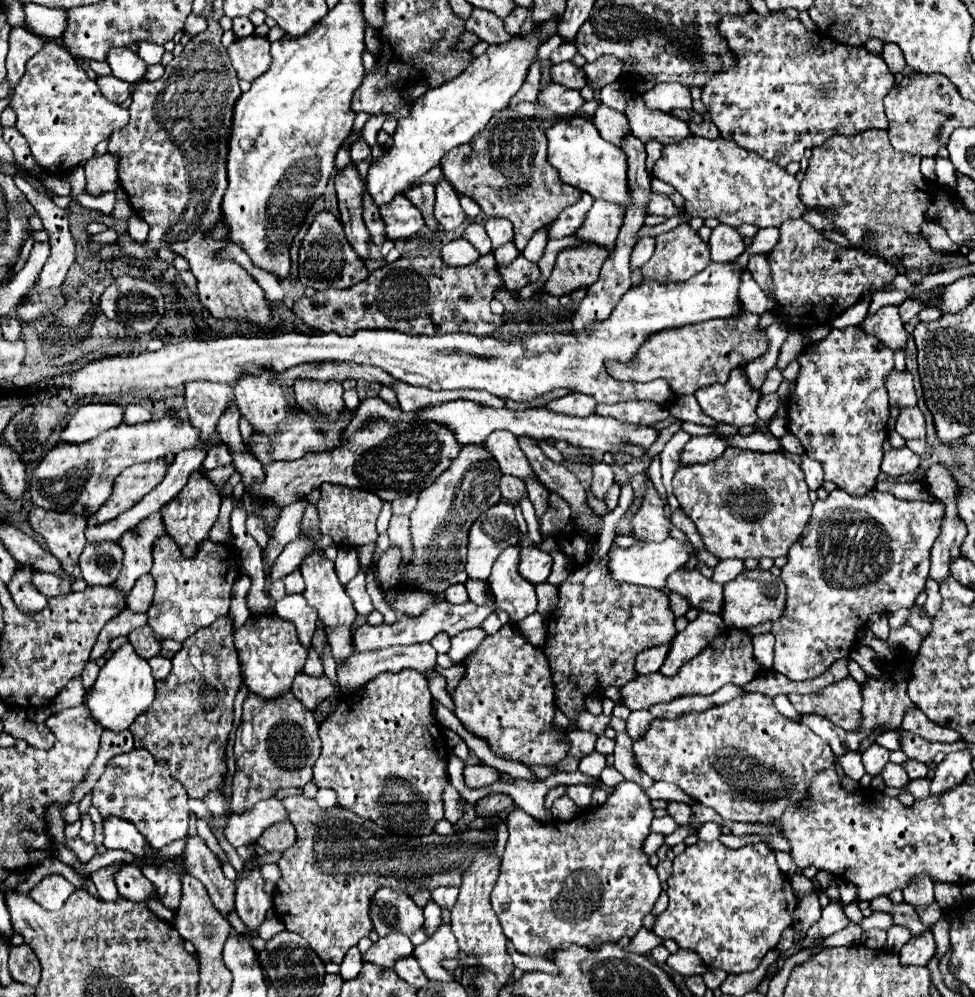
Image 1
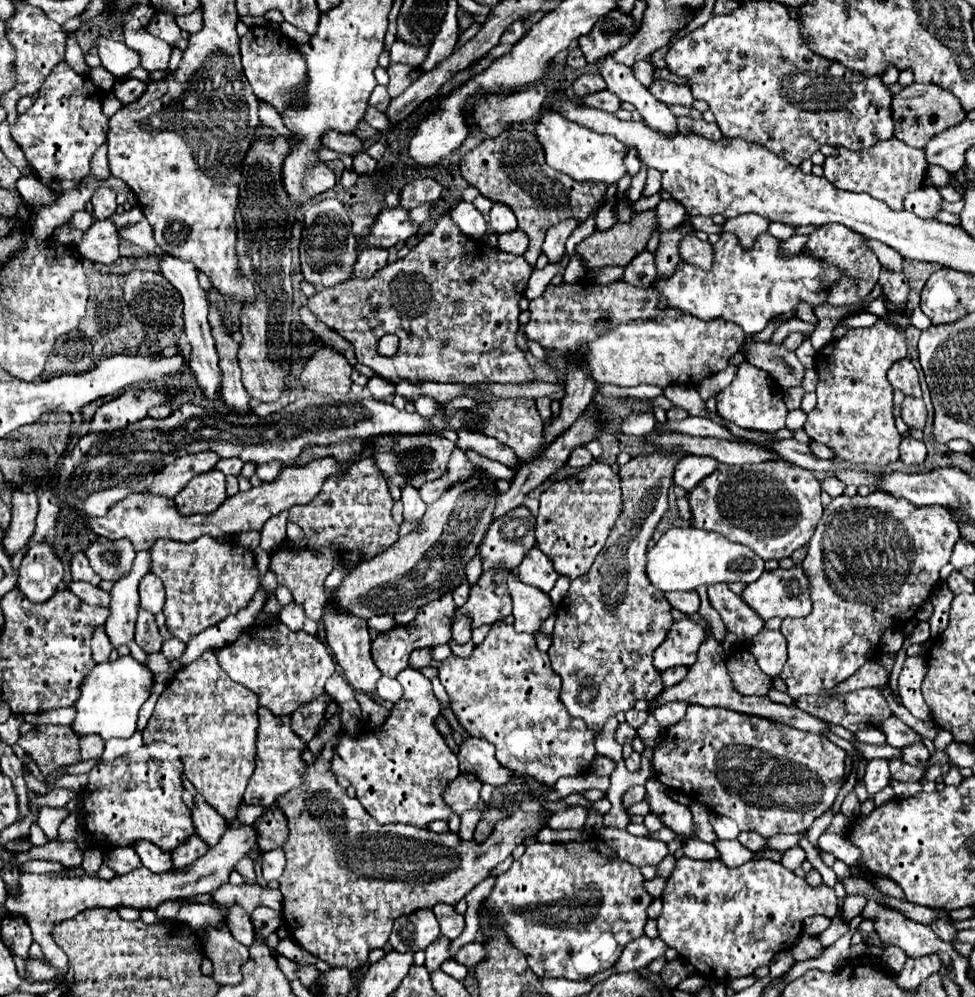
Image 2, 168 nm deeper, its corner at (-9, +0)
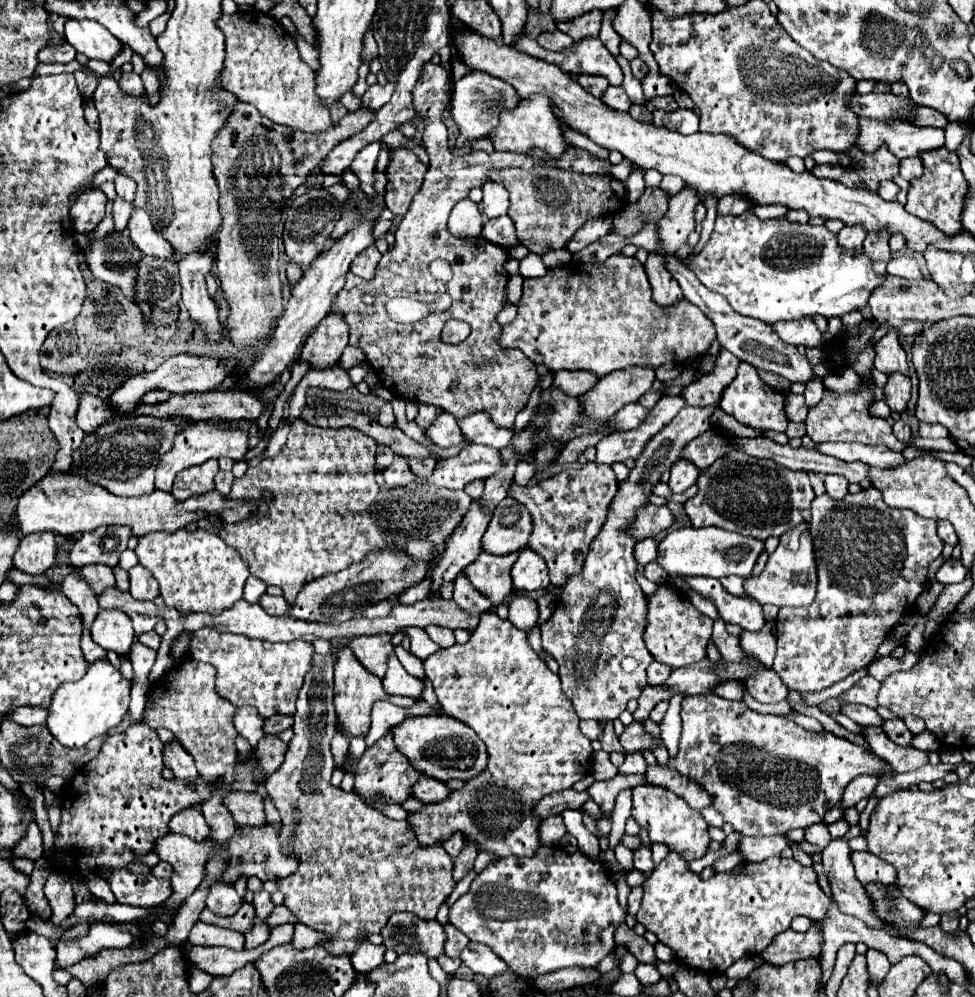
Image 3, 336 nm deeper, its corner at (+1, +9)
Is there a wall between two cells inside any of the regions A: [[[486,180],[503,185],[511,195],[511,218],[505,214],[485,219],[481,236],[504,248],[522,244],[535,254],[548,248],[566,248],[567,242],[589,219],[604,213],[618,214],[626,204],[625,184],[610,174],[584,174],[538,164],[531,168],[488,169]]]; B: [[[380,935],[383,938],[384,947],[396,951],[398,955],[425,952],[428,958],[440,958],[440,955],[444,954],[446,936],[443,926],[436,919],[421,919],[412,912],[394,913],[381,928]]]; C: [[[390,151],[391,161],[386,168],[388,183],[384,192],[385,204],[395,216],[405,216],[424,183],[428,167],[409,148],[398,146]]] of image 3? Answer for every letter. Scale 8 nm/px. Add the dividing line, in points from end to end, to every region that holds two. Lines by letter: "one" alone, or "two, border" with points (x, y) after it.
A: two, border (510, 218), (515, 231), (520, 243)
B: one
C: one

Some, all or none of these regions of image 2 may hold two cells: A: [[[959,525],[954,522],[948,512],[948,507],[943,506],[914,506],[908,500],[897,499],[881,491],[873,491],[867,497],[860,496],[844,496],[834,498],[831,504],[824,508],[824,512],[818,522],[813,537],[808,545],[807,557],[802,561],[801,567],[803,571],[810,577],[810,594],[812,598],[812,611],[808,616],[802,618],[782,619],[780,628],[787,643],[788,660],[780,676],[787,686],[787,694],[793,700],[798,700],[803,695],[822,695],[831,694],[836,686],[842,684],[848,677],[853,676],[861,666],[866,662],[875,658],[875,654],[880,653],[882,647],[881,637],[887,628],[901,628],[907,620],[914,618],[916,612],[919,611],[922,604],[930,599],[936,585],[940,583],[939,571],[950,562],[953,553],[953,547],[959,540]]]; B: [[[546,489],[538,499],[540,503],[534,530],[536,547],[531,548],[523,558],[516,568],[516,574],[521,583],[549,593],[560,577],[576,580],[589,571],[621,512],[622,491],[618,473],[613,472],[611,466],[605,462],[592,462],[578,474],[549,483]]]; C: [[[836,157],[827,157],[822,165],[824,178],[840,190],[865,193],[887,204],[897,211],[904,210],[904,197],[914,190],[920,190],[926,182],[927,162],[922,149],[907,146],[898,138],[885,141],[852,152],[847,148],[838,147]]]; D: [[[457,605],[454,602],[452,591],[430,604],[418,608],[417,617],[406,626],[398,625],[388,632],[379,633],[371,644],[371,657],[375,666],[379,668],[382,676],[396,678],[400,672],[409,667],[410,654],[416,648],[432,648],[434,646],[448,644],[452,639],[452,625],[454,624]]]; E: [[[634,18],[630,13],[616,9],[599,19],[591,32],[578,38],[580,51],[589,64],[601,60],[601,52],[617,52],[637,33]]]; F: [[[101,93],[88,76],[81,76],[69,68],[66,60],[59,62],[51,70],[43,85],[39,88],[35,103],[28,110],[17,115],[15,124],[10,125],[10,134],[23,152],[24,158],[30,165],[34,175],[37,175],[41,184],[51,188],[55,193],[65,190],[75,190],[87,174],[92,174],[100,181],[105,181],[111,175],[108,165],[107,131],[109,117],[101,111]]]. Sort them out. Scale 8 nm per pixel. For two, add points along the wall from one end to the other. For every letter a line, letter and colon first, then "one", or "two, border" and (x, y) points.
A: one
B: two, border (536, 547), (550, 561), (560, 576)
C: one
D: one
E: one
F: two, border (105, 142), (90, 158), (88, 164), (88, 171), (90, 173)

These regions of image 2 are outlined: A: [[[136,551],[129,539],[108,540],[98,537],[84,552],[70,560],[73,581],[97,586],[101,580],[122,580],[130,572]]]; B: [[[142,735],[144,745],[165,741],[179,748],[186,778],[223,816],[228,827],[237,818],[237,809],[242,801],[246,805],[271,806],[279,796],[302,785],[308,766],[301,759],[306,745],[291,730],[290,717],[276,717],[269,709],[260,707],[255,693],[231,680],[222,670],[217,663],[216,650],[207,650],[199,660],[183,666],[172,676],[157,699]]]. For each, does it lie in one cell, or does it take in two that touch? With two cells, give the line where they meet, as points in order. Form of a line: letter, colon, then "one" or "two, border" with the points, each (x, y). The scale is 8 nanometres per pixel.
A: two, border (84, 552), (88, 559), (88, 564), (102, 579)
B: two, border (260, 707), (257, 710), (254, 767), (246, 783), (243, 800)

